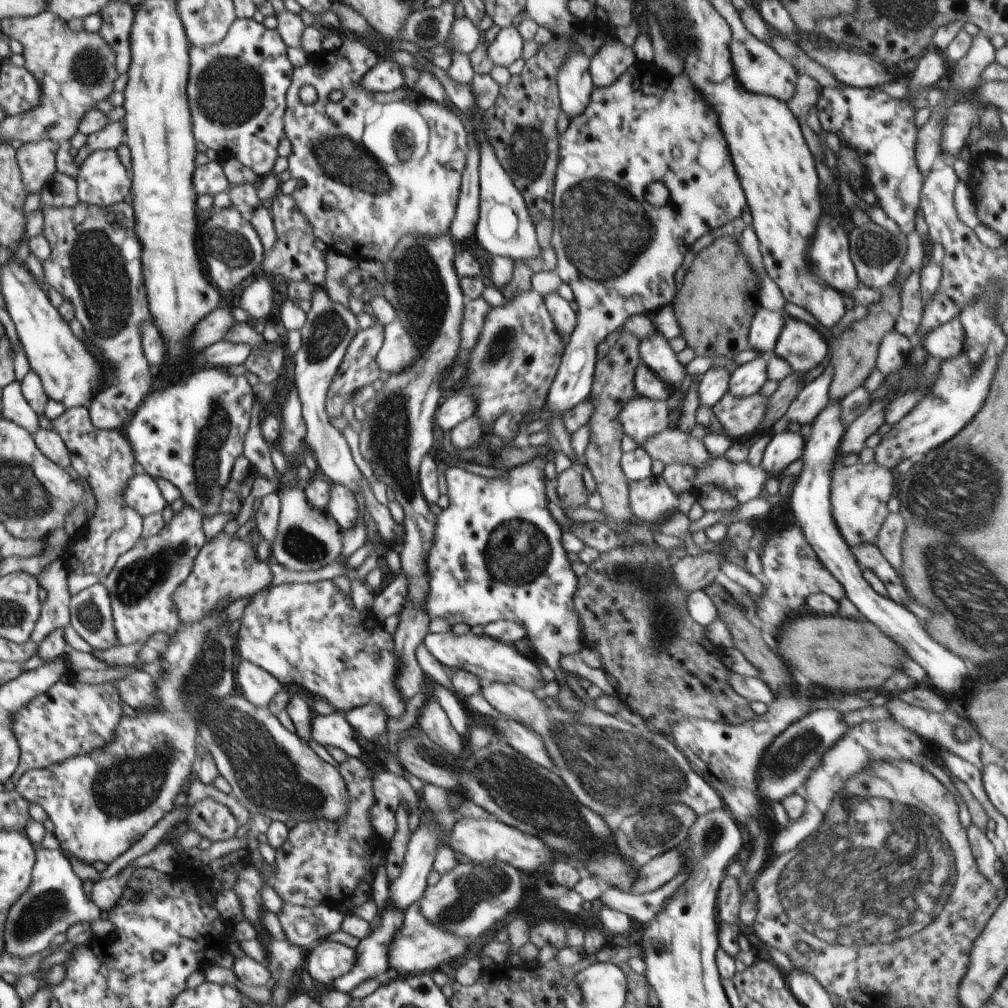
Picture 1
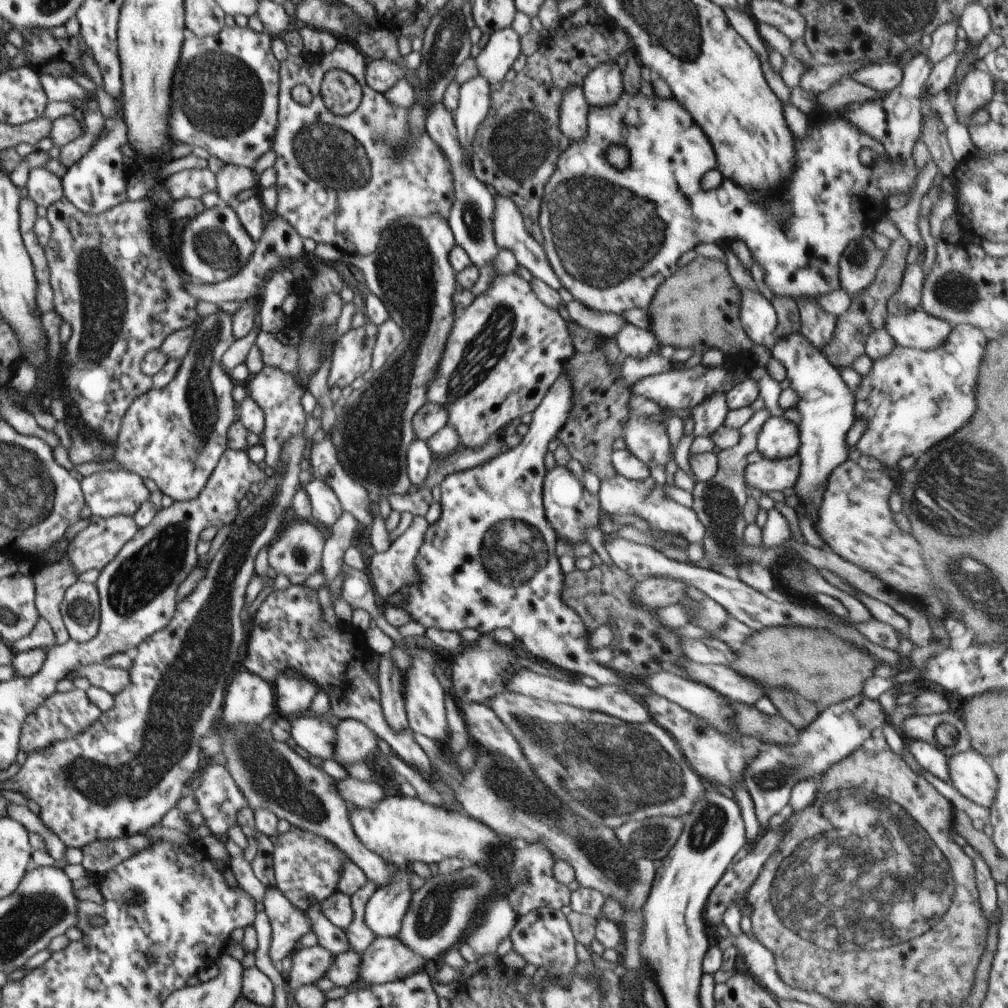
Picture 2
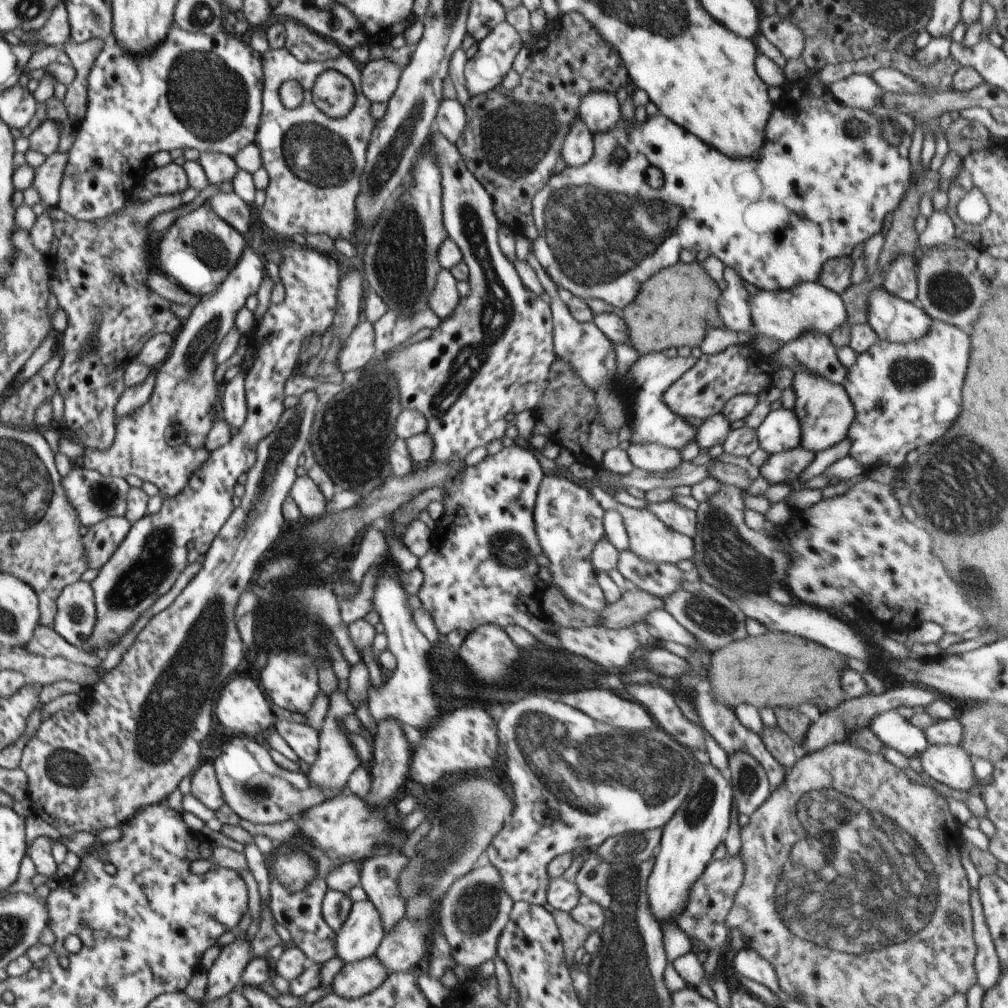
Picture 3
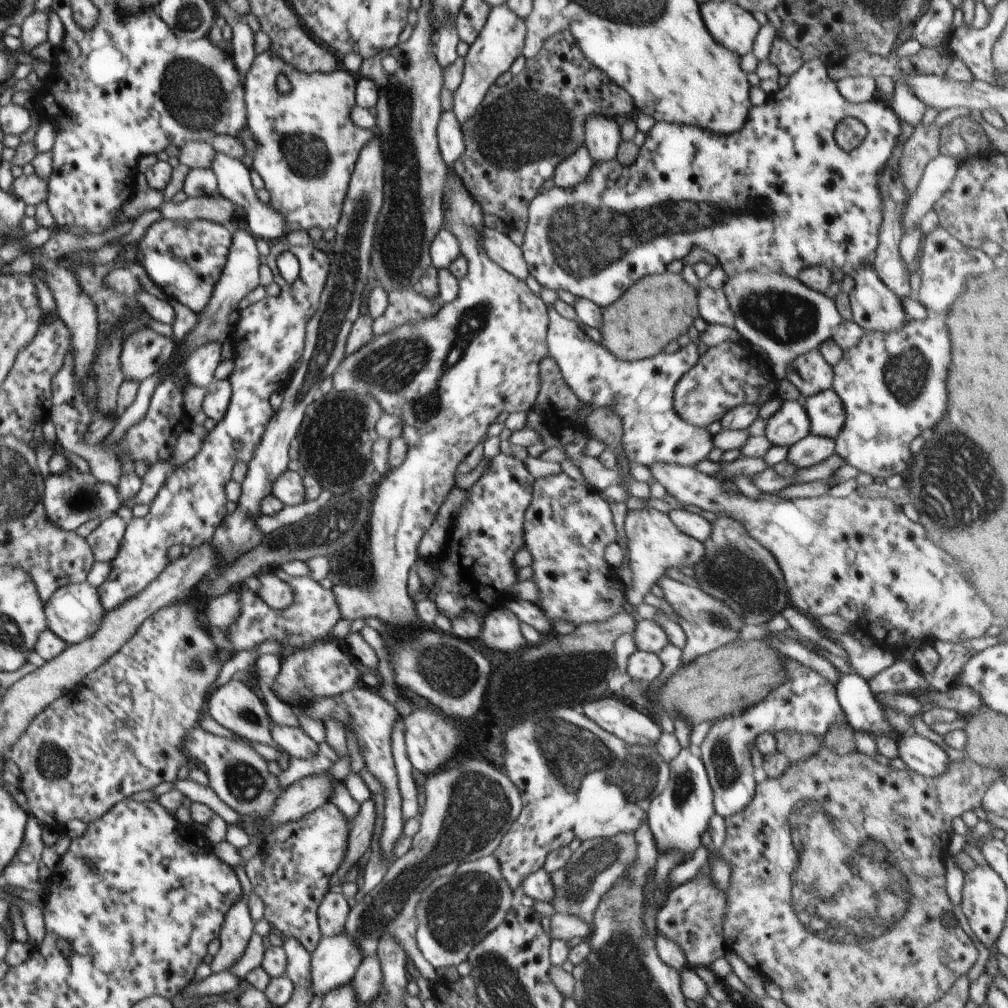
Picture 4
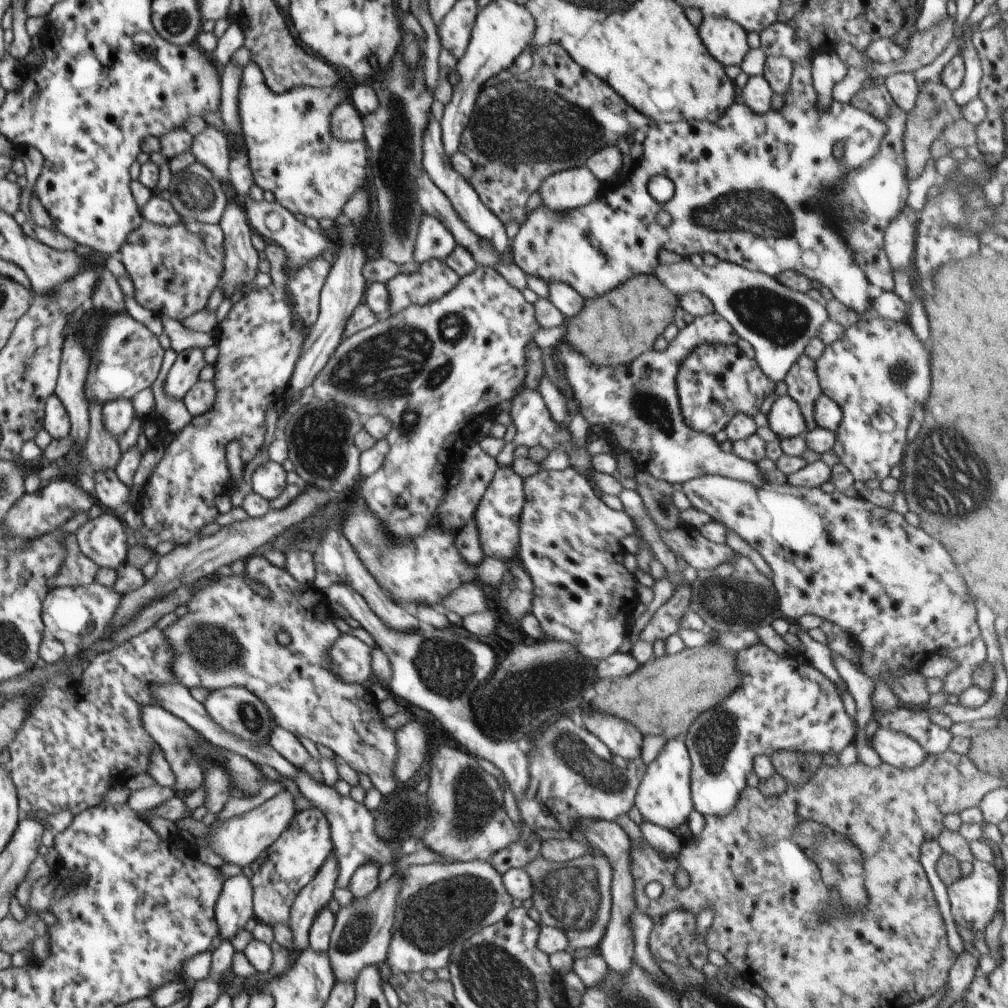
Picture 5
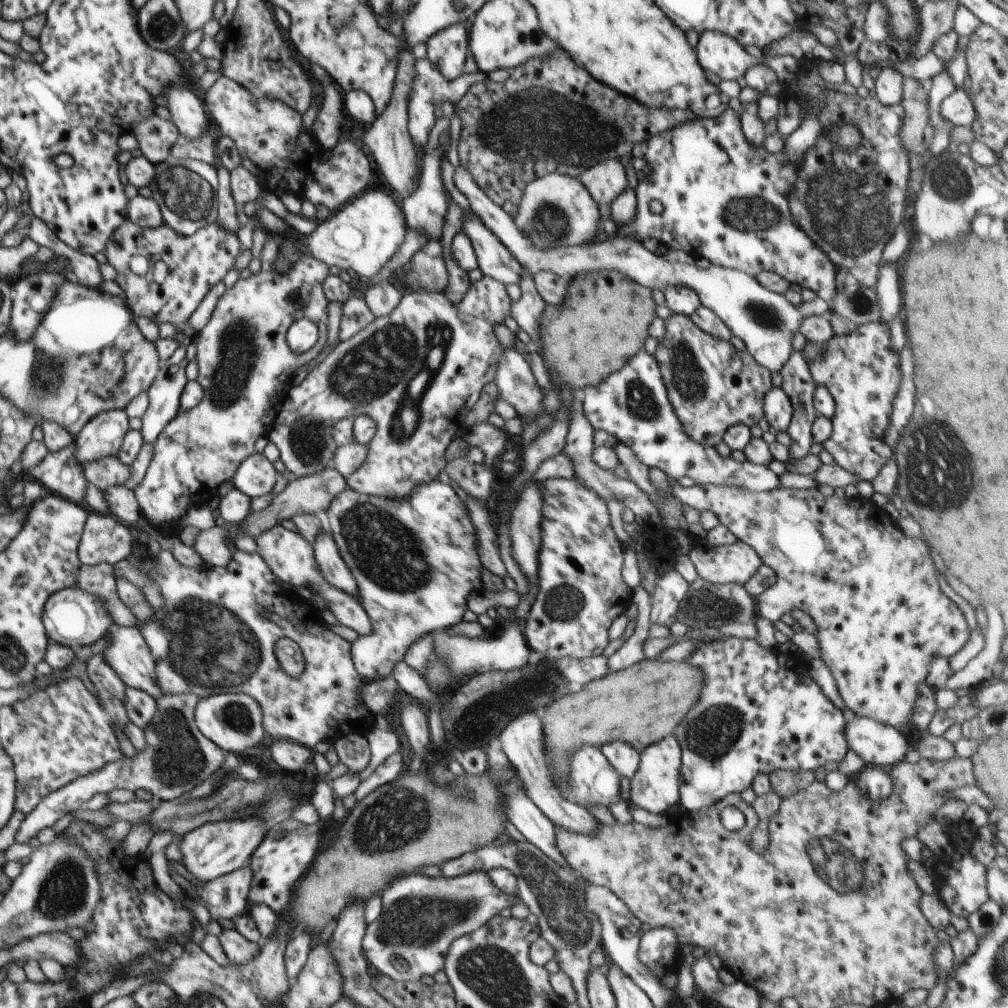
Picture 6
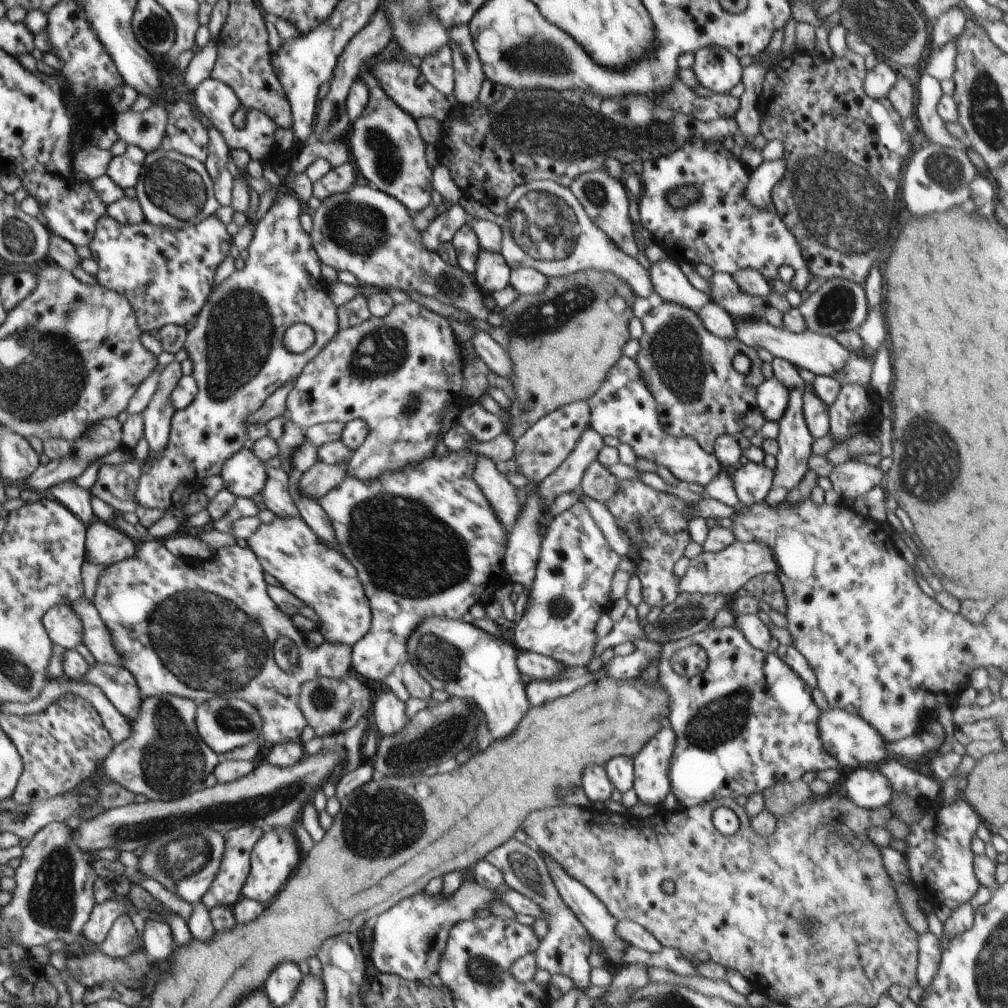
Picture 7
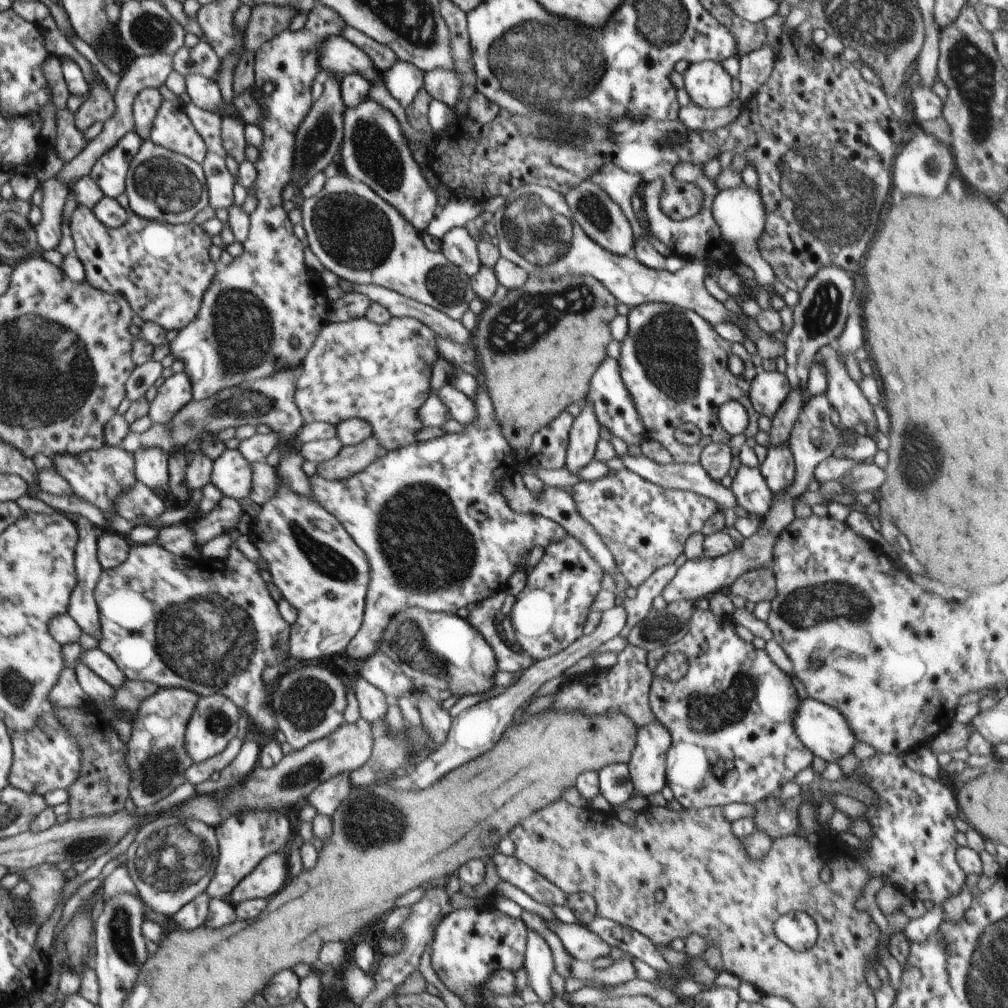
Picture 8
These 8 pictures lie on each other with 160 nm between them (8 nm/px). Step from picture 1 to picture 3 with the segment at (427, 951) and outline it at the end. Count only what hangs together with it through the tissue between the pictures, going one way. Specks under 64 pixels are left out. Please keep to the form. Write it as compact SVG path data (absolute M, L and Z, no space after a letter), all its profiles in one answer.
M376 954L346 963L335 975L333 992L347 999L355 999L372 992L388 978L387 968Z

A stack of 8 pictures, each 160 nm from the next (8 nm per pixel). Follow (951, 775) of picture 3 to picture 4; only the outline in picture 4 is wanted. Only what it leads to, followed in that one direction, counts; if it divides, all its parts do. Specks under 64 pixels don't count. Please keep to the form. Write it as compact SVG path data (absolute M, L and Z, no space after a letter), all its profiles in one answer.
M908 733L898 737L895 743L898 758L906 764L906 769L926 778L940 776L950 766L948 754L928 738L916 733Z

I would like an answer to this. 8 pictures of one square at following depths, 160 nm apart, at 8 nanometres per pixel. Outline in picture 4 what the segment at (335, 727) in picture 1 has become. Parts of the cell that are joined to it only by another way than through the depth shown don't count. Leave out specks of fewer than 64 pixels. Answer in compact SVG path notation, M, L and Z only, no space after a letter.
M272 723L271 736L288 757L308 760L314 758L319 751L319 744L298 726L280 726Z

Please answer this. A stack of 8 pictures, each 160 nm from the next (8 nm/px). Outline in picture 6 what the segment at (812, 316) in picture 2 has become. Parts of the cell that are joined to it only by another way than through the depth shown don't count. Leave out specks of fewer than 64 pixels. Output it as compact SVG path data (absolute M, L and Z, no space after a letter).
M794 351L786 364L781 368L782 386L784 392L789 396L790 402L793 406L793 417L790 421L786 432L791 438L791 444L786 448L786 461L793 461L794 459L802 458L810 453L810 446L813 444L812 425L818 416L817 410L814 408L813 394L817 384L811 375L808 360L798 351Z

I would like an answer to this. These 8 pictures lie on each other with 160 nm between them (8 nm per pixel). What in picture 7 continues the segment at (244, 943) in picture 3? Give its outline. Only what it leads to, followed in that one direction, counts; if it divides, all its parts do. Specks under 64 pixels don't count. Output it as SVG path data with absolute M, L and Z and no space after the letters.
M238 826L224 834L226 844L220 870L201 901L206 908L233 907L242 898L240 892L250 874L252 850L265 830L256 826Z

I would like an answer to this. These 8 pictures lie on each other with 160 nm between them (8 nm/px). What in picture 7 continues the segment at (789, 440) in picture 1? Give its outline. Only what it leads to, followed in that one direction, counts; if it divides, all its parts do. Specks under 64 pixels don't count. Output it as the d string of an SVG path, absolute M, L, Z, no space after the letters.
M776 377L765 379L756 391L756 404L766 421L778 422L789 403L789 390Z

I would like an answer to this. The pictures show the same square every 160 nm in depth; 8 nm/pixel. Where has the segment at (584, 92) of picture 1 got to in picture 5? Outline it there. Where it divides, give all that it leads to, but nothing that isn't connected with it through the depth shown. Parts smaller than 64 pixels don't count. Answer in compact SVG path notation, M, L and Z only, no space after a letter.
M586 166L564 169L543 180L540 188L542 205L555 211L570 211L589 204L598 196L601 182Z

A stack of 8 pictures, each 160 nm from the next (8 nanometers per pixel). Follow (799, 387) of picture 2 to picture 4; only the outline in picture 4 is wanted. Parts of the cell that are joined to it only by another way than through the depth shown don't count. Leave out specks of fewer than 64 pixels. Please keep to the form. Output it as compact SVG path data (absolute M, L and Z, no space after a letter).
M832 388L824 392L808 396L803 400L808 419L810 433L835 440L844 427L846 414L836 392Z

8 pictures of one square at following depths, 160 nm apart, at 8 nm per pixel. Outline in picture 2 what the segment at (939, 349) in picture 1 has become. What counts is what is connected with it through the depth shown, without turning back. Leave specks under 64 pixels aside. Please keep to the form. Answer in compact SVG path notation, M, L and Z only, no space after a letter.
M918 308L906 316L887 314L884 326L897 345L911 349L932 350L945 343L953 326L945 320L930 316Z

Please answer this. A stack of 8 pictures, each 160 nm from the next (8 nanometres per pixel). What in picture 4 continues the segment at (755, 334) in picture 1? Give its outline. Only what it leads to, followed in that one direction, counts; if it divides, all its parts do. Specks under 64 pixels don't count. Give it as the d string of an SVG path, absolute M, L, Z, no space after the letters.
M701 283L696 292L696 300L698 314L707 324L734 326L732 308L720 289L714 290Z

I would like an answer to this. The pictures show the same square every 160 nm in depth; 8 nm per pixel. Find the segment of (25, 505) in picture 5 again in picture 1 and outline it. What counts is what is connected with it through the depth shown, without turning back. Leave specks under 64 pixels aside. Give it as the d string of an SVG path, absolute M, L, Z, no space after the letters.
M148 473L136 475L123 490L125 505L132 507L140 516L161 514L168 505L158 484Z

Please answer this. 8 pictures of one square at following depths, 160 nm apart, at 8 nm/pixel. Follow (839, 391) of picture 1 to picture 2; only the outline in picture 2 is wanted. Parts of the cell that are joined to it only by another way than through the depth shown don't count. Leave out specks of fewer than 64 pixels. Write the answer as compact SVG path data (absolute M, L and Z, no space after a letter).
M903 235L895 238L886 251L887 255L881 262L875 281L857 296L852 296L850 308L837 317L832 340L823 346L823 353L828 362L839 371L852 368L854 361L865 354L865 342L869 334L873 330L884 328L888 314L887 304L902 282L904 271L907 269L906 256L910 246Z

